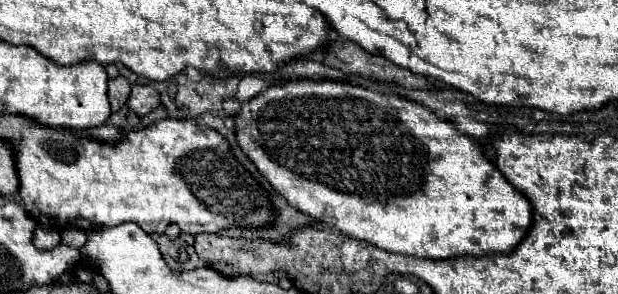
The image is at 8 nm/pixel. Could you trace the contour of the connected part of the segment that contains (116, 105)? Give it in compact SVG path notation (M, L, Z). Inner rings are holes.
M118 76L114 80L110 80L110 90L108 90L108 98L110 98L110 106L112 106L112 112L118 112L126 102L128 102L128 96L130 96L130 88L132 84L124 78L124 76Z

